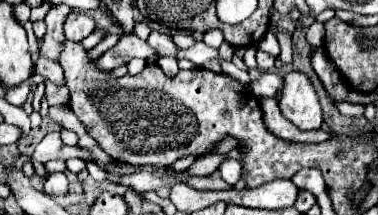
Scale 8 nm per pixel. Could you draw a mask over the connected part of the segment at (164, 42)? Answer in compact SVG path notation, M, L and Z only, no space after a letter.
M152 32L148 38L148 44L156 50L158 56L168 56L168 58L176 58L178 48L172 42L170 34L162 34L162 32Z

